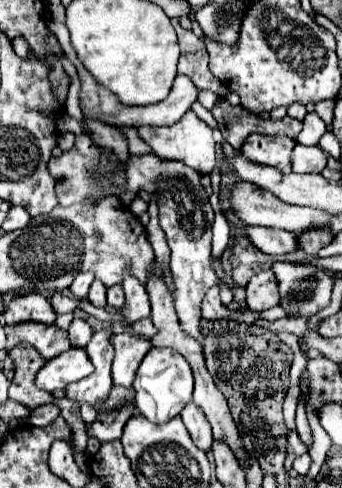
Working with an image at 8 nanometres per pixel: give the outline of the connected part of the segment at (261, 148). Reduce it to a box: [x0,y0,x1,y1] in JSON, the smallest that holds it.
[240,135,294,173]

